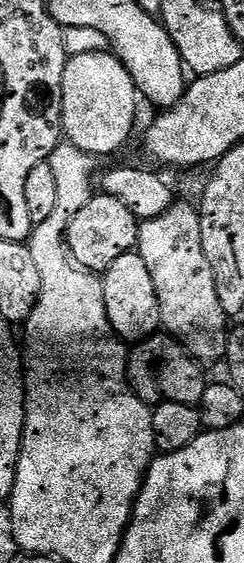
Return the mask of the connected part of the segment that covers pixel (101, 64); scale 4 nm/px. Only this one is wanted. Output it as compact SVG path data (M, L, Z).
M94 49L89 54L74 53L63 72L64 137L88 154L113 154L123 149L133 134L137 102L137 86L116 54Z

